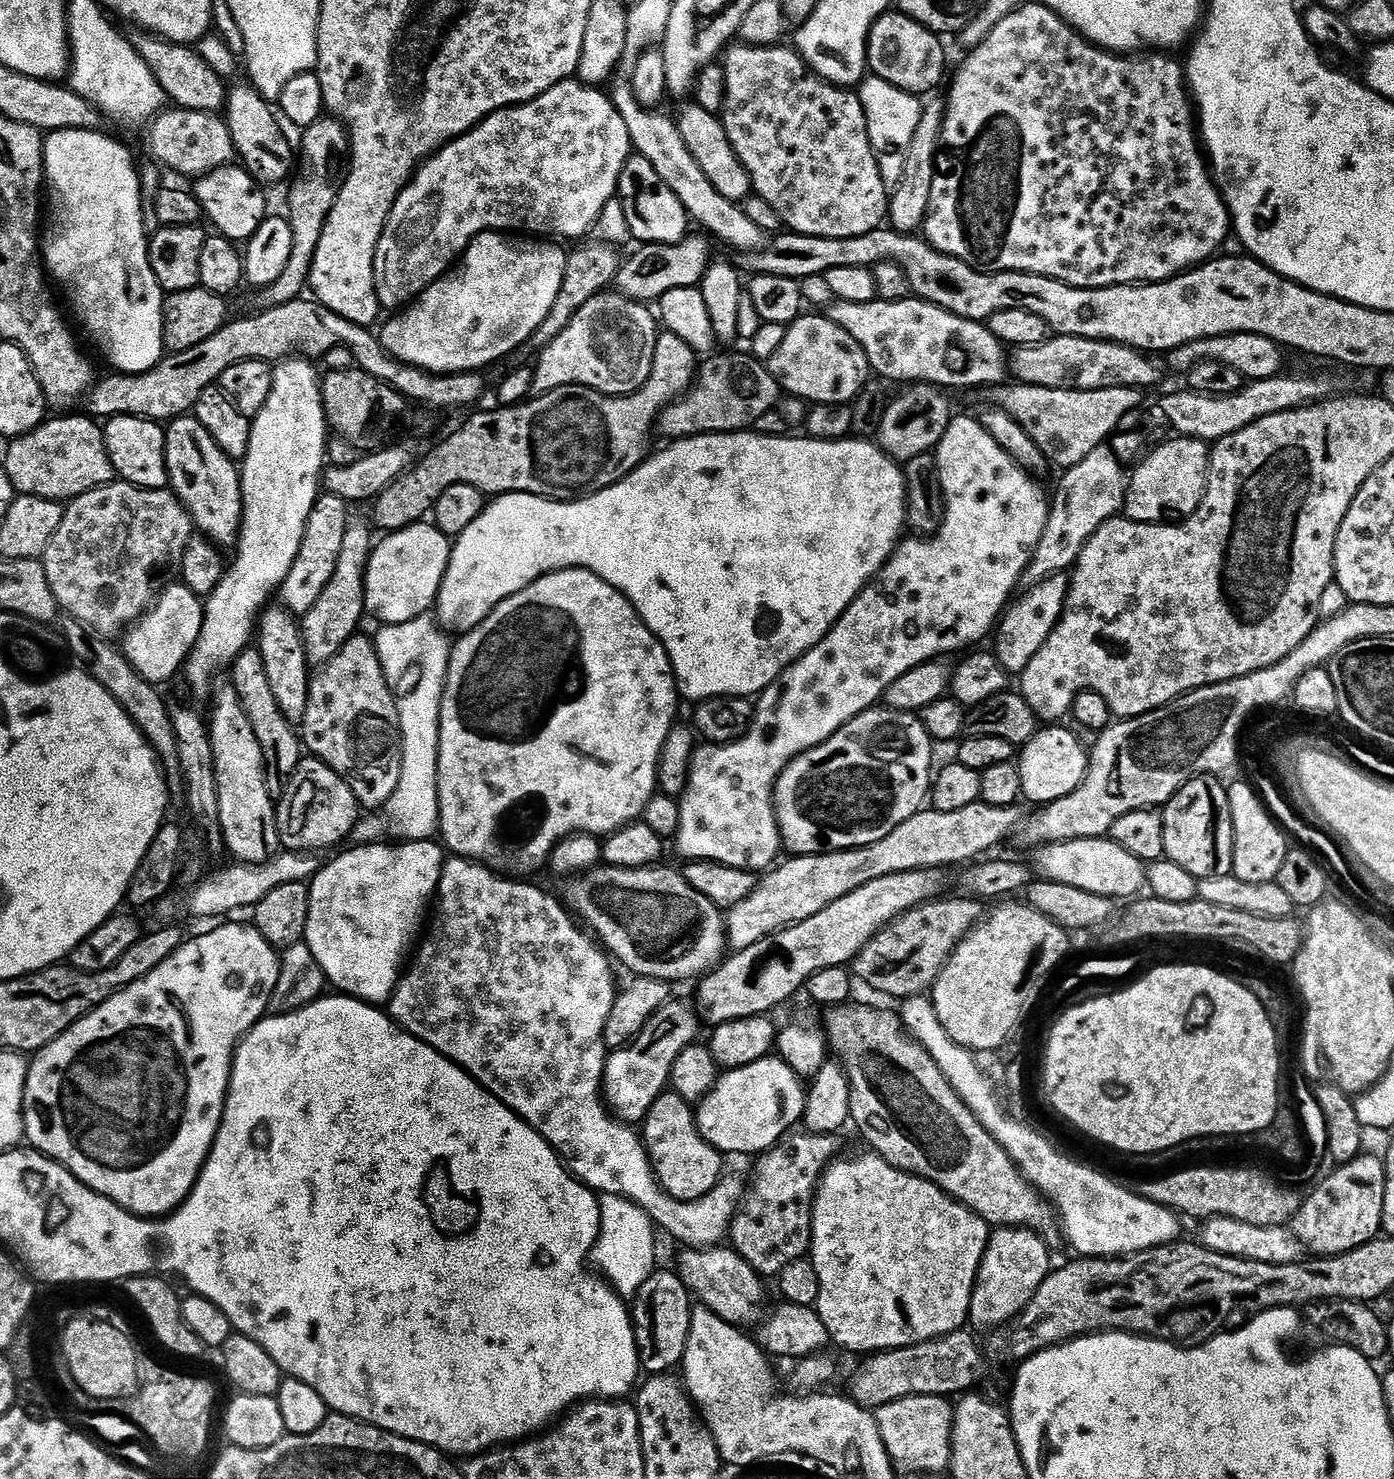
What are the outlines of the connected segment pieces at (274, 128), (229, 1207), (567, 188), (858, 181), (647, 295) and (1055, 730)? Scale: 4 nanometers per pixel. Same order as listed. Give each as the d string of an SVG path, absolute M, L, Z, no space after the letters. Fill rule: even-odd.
M251 83L231 85L228 88L226 119L236 153L248 173L261 185L280 184L293 175L292 144L284 133L281 117L272 113L273 105ZM292 172L292 173L291 173ZM289 175L289 176L288 176ZM288 176L288 177L287 177Z
M324 994L319 999L305 1003L290 1012L265 1015L264 1019L254 1025L248 1035L240 1041L240 1046L236 1049L236 1057L232 1060L232 1081L228 1083L228 1101L224 1107L224 1120L220 1123L215 1142L212 1143L212 1153L208 1155L208 1160L204 1163L204 1168L188 1199L179 1207L184 1211L184 1216L180 1216L180 1220L184 1220L184 1224L192 1220L192 1232L210 1233L210 1247L207 1249L207 1255L204 1256L204 1264L184 1264L184 1272L188 1272L192 1280L196 1280L196 1276L200 1276L204 1268L208 1268L208 1276L215 1277L215 1287L210 1298L214 1306L218 1306L228 1315L233 1329L239 1335L249 1336L259 1342L266 1350L266 1354L270 1354L270 1358L278 1362L280 1371L285 1377L306 1382L306 1386L314 1386L314 1390L322 1394L322 1398L328 1403L333 1413L354 1416L357 1420L372 1424L375 1428L438 1448L452 1458L457 1458L456 1456L471 1458L487 1453L492 1450L488 1448L496 1448L499 1444L508 1446L513 1442L535 1437L581 1402L587 1402L593 1398L618 1400L627 1397L626 1394L631 1390L632 1383L642 1376L640 1350L636 1346L636 1330L632 1327L629 1305L607 1279L599 1275L591 1276L584 1269L584 1263L589 1263L592 1247L596 1244L596 1239L600 1237L600 1202L597 1193L568 1171L565 1161L556 1153L555 1148L551 1148L544 1141L540 1132L535 1132L521 1116L511 1112L498 1097L486 1091L475 1078L469 1076L463 1068L459 1068L454 1061L447 1060L438 1050L434 1050L426 1042L410 1035L392 1019L387 1011L381 1010L374 1004L364 1004L353 996L331 995Z
M579 79L563 80L558 86L546 90L538 98L534 98L525 104L519 104L513 108L503 108L488 116L477 128L471 128L466 134L462 134L457 140L451 140L445 144L439 152L429 156L419 168L412 181L404 187L403 194L397 198L392 213L388 215L388 224L384 227L382 238L376 247L374 258L374 278L376 279L376 293L380 299L381 309L400 310L412 303L417 296L422 295L428 287L445 275L459 261L464 252L472 244L475 236L483 232L498 232L501 230L519 230L524 234L535 234L540 238L559 238L564 240L576 240L595 229L600 220L600 215L606 208L606 204L617 195L620 187L620 179L624 173L624 167L634 155L630 130L623 121L622 114L612 103L612 97L607 91L593 86Z
M735 46L727 49L723 57L722 65L725 72L725 88L727 97L722 109L724 129L730 138L730 142L736 148L748 173L752 175L754 192L757 197L764 199L772 206L781 221L789 224L791 231L798 236L813 236L814 238L858 238L862 234L870 234L870 230L881 227L885 223L888 214L888 202L890 199L890 186L885 182L880 172L880 160L876 156L874 146L871 144L866 110L859 95L853 89L841 88L838 84L832 84L824 80L817 72L809 68L795 47L788 46Z
M689 234L676 244L644 244L620 265L614 281L615 287L632 300L641 302L658 302L670 290L695 288L706 275L708 267L714 260L712 248L708 245L709 237Z
M1046 726L1037 731L1033 740L1023 745L1018 756L1022 778L1023 799L1033 800L1036 806L1053 804L1058 798L1068 796L1084 781L1088 773L1089 749L1068 728Z

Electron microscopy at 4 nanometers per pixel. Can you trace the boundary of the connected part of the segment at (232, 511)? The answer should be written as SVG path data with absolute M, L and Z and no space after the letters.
M192 414L178 416L171 421L164 437L170 488L188 509L193 525L214 542L224 545L232 540L233 543L239 537L240 522L244 518L244 495L240 489L241 469L237 461L231 460L222 451L218 442L210 438L206 426L202 426L202 422L198 422Z

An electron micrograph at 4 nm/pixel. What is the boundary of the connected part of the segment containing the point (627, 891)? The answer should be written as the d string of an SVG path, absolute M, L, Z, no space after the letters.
M600 866L595 870L587 873L588 881L584 884L584 889L580 892L580 908L586 912L587 918L598 928L599 934L604 938L607 946L612 950L611 955L621 960L626 967L632 971L637 977L648 977L650 979L663 980L665 982L673 982L672 980L692 980L703 977L705 974L711 973L725 959L726 953L729 951L730 945L728 941L728 930L726 927L726 916L721 909L716 907L714 902L710 902L710 898L706 898L702 894L698 894L698 890L694 890L694 886L690 886L690 882L686 882L686 878L679 871L676 872L672 868L664 868L665 866L653 866L651 868L614 868L611 866Z

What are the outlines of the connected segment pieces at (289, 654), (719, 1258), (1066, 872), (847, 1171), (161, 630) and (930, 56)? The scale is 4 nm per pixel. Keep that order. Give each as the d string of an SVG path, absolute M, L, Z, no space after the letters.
M269 607L258 621L258 647L266 662L266 678L270 678L270 690L274 690L274 698L278 698L282 714L293 726L303 725L308 705L310 665L304 653L301 625L283 607Z
M717 1246L712 1249L685 1249L680 1258L679 1275L689 1291L727 1324L736 1327L761 1321L760 1274L741 1258L735 1249Z
M1096 837L1094 839L1076 839L1067 840L1065 843L1046 844L1033 851L1034 856L1033 865L1041 872L1047 879L1062 882L1063 885L1076 886L1078 889L1086 890L1088 893L1098 894L1100 897L1106 897L1111 900L1118 900L1118 898L1135 899L1145 891L1147 885L1147 869L1145 861L1142 861L1124 847L1118 846L1111 840L1111 837Z
M868 1154L865 1160L856 1160L853 1164L839 1164L829 1167L825 1171L812 1202L810 1259L814 1270L818 1270L818 1282L820 1283L814 1307L821 1316L822 1322L826 1324L831 1343L835 1347L845 1348L848 1352L875 1354L886 1352L890 1348L905 1348L927 1340L937 1340L951 1332L961 1331L969 1323L970 1298L984 1251L988 1245L989 1224L964 1204L960 1204L954 1197L948 1196L938 1185L932 1184L920 1176L913 1176L910 1172L903 1172L900 1168L890 1166L881 1156Z
M175 582L157 595L156 603L140 617L135 625L136 641L132 644L130 659L151 684L164 686L164 683L183 669L188 655L194 650L202 634L205 601L195 596L183 582Z
M889 10L878 17L869 32L868 66L871 75L885 79L898 90L923 97L923 92L932 92L944 80L948 68L948 56L937 33L919 24L914 18L899 10Z

